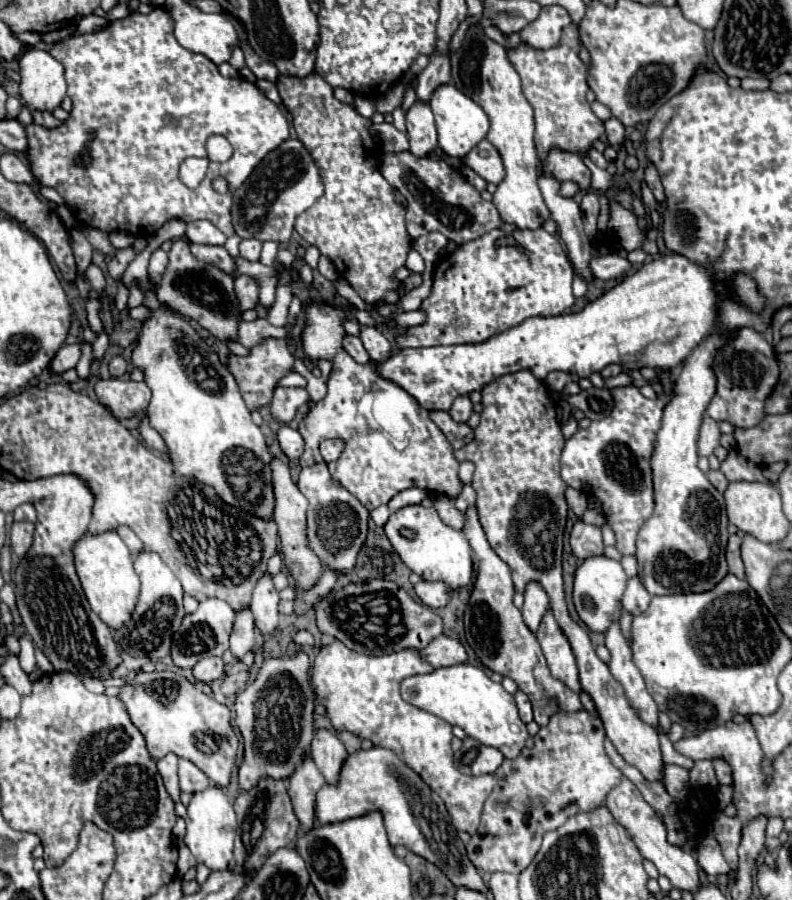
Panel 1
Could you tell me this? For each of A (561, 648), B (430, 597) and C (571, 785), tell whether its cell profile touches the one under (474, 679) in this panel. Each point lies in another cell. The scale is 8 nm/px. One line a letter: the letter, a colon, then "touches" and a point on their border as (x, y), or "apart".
A: apart
B: apart
C: touches (516, 756)

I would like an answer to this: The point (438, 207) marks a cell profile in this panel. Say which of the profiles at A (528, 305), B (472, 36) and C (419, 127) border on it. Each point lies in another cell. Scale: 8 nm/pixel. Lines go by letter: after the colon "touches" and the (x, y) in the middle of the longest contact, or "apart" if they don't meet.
A: touches (479, 236)
B: touches (497, 211)
C: touches (416, 156)

